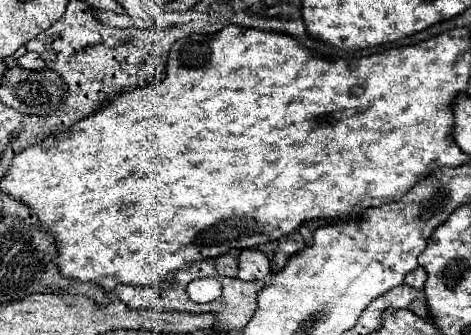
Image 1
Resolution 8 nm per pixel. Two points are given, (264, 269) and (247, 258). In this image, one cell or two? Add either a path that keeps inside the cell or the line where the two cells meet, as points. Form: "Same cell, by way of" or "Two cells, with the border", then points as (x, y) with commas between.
Same cell, by way of (258, 260)

